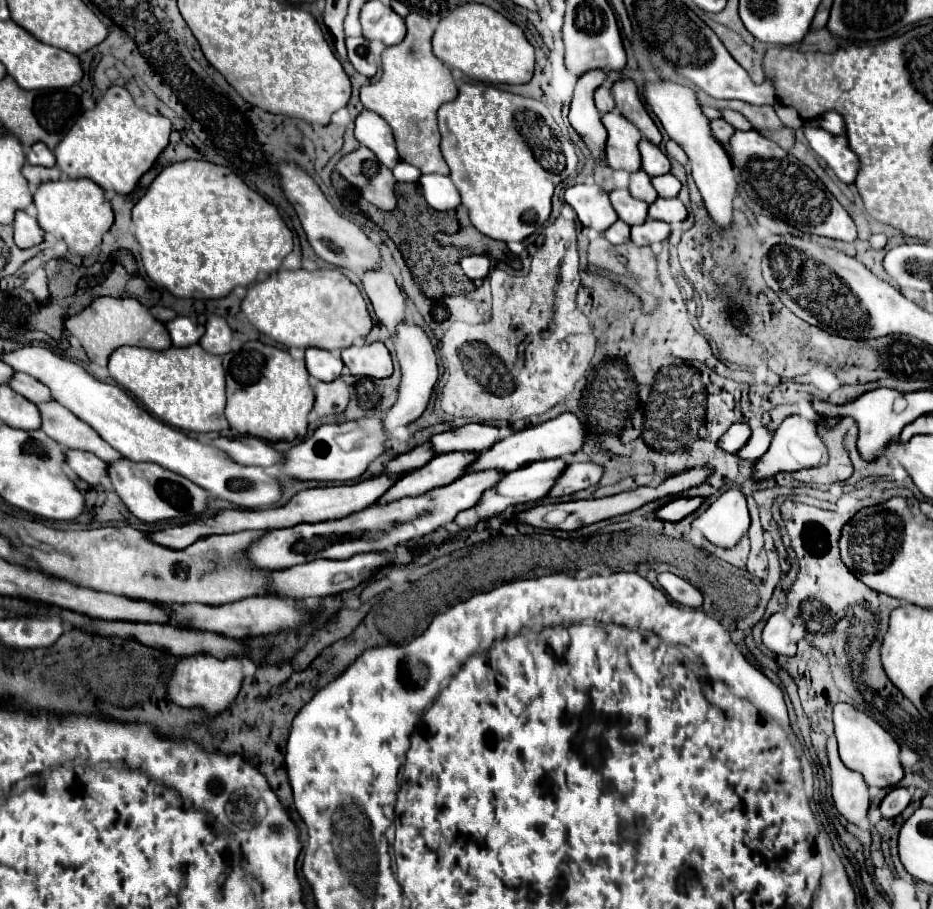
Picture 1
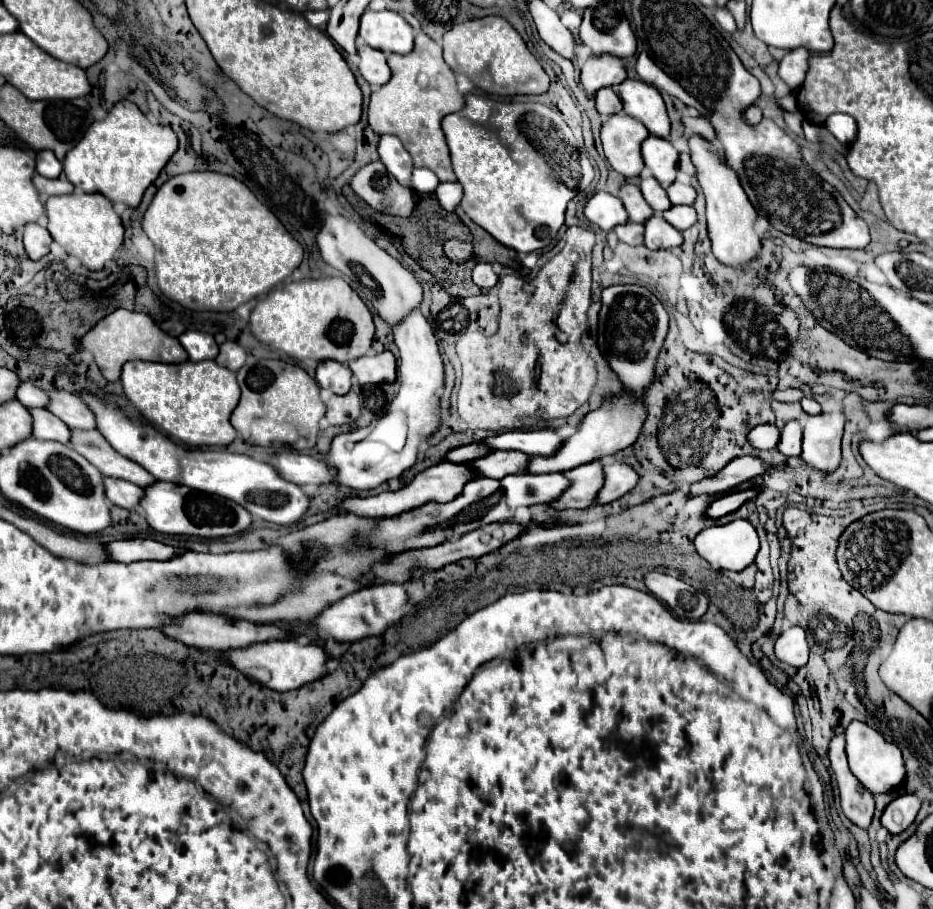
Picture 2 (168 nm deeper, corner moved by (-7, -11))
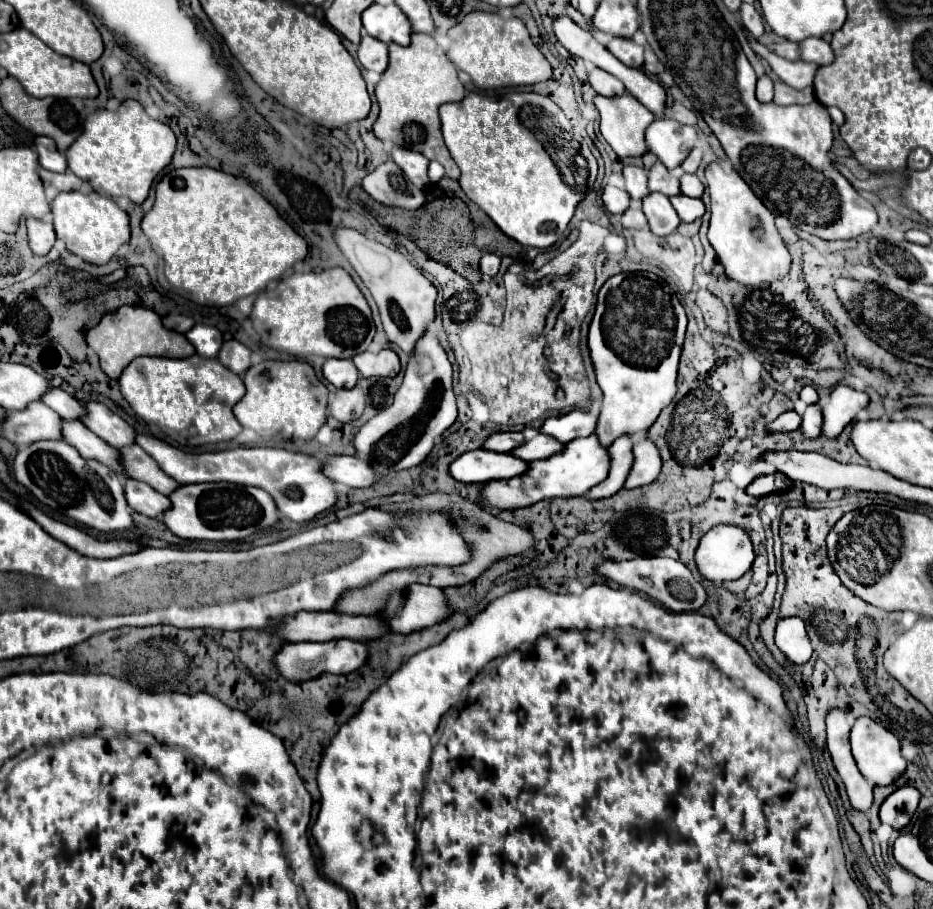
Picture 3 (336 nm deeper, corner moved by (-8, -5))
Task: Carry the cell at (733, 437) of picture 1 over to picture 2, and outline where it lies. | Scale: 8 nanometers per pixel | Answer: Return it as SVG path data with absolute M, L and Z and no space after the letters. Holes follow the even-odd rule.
M760 424L750 430L748 440L758 450L776 448L776 444L780 442L780 428L776 424Z

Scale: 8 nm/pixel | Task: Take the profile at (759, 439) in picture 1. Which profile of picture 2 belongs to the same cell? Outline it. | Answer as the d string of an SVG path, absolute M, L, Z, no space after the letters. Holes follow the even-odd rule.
M792 420L782 428L782 438L778 450L786 456L800 456L802 450L802 424L800 420Z

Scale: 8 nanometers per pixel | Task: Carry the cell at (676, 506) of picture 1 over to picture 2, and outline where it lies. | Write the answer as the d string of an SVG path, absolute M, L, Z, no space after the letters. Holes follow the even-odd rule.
M754 486L754 488L748 488L748 490L736 490L736 492L730 492L730 494L724 494L720 496L716 502L710 504L708 508L708 516L712 518L720 518L720 516L726 516L730 512L736 512L744 502L756 498L760 494L760 486Z

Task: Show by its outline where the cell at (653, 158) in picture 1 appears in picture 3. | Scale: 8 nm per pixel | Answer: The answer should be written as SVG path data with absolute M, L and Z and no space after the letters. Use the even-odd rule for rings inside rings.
M659 118L649 124L645 132L645 140L647 140L649 152L655 154L657 160L667 170L673 170L691 152L697 140L697 130L693 126L685 126L675 120Z

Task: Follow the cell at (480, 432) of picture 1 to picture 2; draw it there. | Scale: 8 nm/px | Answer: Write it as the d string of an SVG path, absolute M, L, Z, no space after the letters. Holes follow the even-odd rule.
M554 428L528 430L528 432L514 430L494 438L486 438L484 444L488 444L494 450L520 450L530 456L552 456L564 444L564 438L558 436Z

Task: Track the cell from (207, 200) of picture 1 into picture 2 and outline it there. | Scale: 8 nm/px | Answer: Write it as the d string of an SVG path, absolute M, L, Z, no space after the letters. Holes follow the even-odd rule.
M218 172L172 176L158 188L142 228L156 246L158 288L198 312L232 312L286 280L304 258L304 248L250 188Z

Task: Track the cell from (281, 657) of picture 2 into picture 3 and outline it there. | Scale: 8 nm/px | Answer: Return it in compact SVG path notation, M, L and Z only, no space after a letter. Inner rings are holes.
M339 638L337 642L289 642L273 656L277 672L289 682L305 682L317 674L349 674L361 668L367 660L367 646L363 642Z

